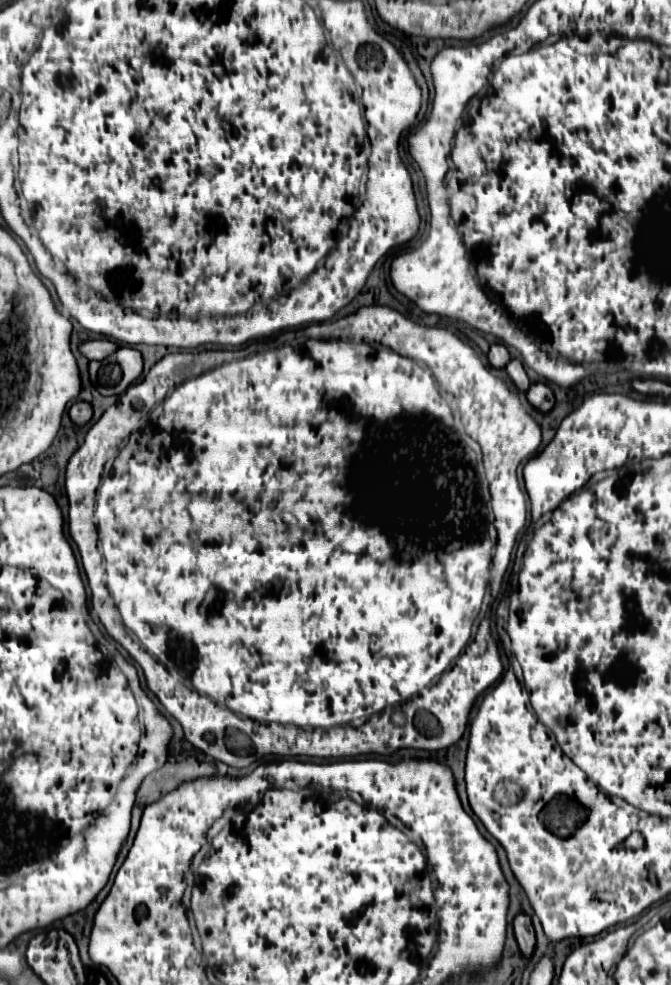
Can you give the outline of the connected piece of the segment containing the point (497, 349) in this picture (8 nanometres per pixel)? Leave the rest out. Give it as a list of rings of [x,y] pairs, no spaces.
[[[492,344],[490,346],[490,354],[488,354],[488,360],[494,368],[504,368],[510,360],[510,352],[504,344]]]

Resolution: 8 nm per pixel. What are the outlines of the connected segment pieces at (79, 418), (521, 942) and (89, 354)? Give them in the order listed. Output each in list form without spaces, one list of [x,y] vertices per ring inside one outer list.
[[[74,402],[68,410],[74,424],[86,424],[92,418],[92,404],[88,402]]]
[[[520,912],[514,918],[514,934],[516,934],[516,940],[518,940],[518,946],[520,946],[522,954],[528,958],[532,954],[532,950],[534,950],[536,936],[534,936],[534,928],[532,928],[530,916],[526,916],[524,912]]]
[[[90,340],[90,342],[80,344],[80,352],[88,360],[102,360],[108,354],[112,354],[116,348],[118,346],[114,342],[110,342],[110,340]]]

